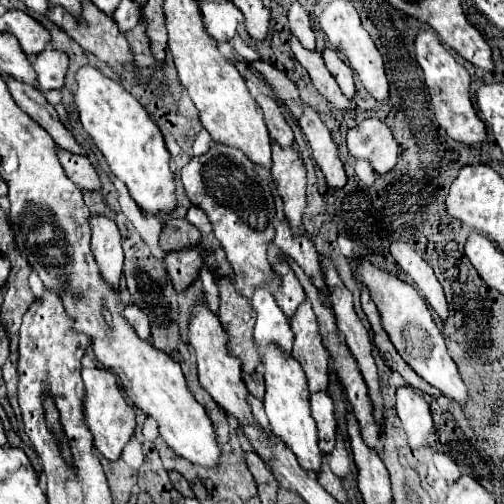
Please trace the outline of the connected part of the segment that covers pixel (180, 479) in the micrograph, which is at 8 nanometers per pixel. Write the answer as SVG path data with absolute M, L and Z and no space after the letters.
M171 471L171 473L169 473L169 477L171 477L173 487L175 487L183 497L193 497L193 491L191 491L191 487L189 487L189 483L185 481L185 477L183 477L183 475L179 475L177 471Z

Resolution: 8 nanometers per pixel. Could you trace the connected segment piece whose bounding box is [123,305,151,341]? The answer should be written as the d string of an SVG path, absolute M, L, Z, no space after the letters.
M129 305L123 309L123 317L129 321L129 325L133 327L133 331L143 339L143 341L149 341L151 337L151 331L149 331L149 319L147 315L135 307L135 305Z

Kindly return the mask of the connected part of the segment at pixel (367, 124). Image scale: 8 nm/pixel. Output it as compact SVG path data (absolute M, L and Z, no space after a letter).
M377 117L361 121L347 131L347 147L353 157L367 159L377 173L393 169L399 157L399 147L391 135L391 129Z

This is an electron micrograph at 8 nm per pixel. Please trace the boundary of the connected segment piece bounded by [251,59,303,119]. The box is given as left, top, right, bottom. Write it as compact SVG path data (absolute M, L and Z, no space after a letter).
M253 61L251 63L251 67L257 71L257 73L261 73L263 75L263 79L273 87L273 91L277 93L277 97L285 103L285 107L293 113L293 117L297 119L299 115L301 115L301 105L303 105L303 101L299 99L299 93L297 93L297 87L293 85L293 81L285 75L285 73L281 73L281 71L277 71L275 67L271 67L269 63L265 63L265 61Z

